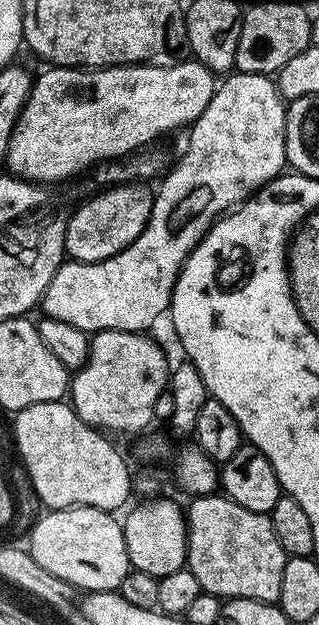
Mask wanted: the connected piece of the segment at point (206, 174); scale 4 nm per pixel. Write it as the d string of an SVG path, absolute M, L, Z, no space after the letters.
M246 71L240 73L229 73L220 80L217 92L211 97L211 101L207 105L207 109L203 109L201 116L193 122L188 128L189 144L185 147L185 152L181 155L181 160L177 164L168 168L167 174L160 180L161 188L156 188L153 196L153 208L151 209L151 217L147 221L147 225L143 229L143 233L139 233L139 237L127 249L123 249L119 253L115 253L115 257L107 257L98 263L74 263L66 261L61 264L61 268L55 273L55 277L51 277L51 285L47 285L45 296L40 301L40 310L45 310L44 314L55 321L67 321L67 325L75 325L75 329L83 329L86 333L96 333L99 331L135 331L138 333L148 332L149 326L160 317L161 314L170 310L173 302L173 290L175 289L175 281L179 277L181 267L185 264L185 259L199 245L199 241L204 235L210 231L214 223L226 214L230 209L242 204L246 199L256 196L262 187L268 185L271 180L277 178L286 170L285 161L285 109L287 103L282 99L281 92L278 91L276 82L268 75L252 75Z

